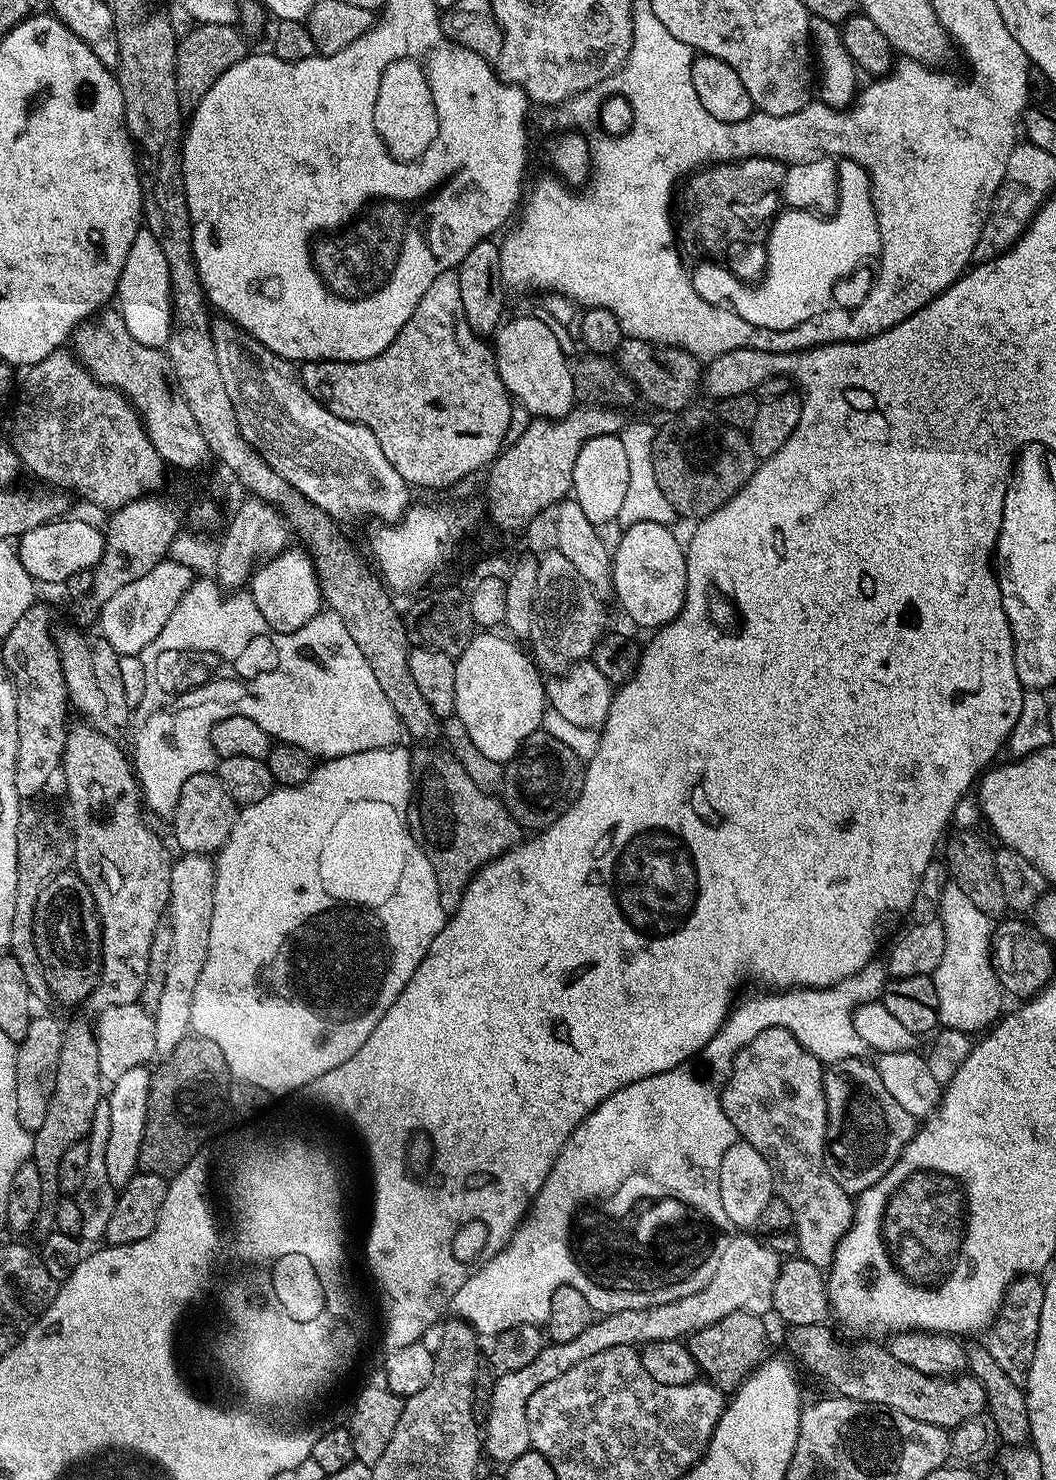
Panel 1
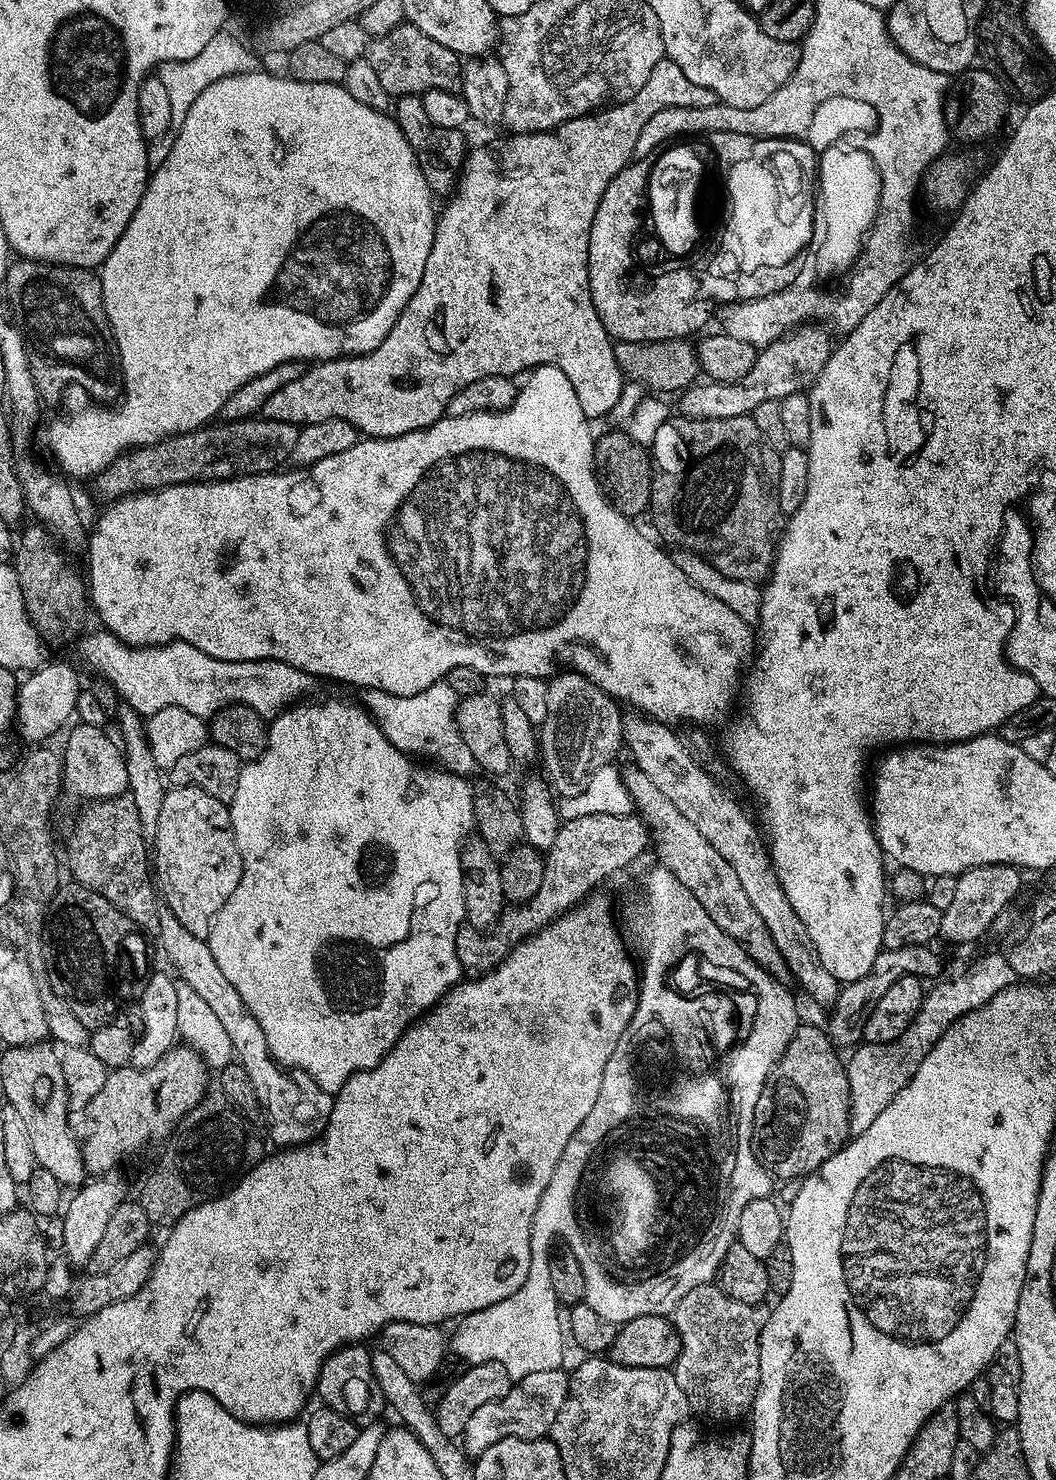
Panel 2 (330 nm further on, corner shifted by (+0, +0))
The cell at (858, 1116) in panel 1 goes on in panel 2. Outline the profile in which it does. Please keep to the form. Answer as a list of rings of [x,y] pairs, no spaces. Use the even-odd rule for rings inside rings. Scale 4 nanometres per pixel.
[[[801,1023],[794,1038],[780,1055],[771,1074],[758,1094],[758,1106],[754,1106],[752,1123],[752,1142],[756,1156],[764,1169],[781,1181],[795,1180],[813,1175],[836,1152],[839,1152],[850,1139],[851,1126],[851,1090],[847,1082],[845,1061],[839,1060],[838,1050],[829,1039],[827,1031],[816,1024]]]

